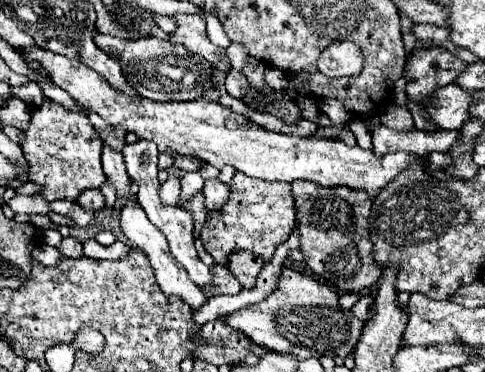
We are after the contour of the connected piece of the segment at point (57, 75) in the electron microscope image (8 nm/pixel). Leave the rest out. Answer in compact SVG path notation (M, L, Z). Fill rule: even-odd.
M28 47L24 55L28 55L28 59L36 59L36 63L40 63L50 75L52 83L64 89L80 107L98 113L108 125L122 127L138 139L154 141L160 153L192 155L218 169L232 165L236 171L264 181L292 183L296 179L306 179L320 183L322 187L346 185L350 189L362 189L370 199L374 199L388 181L404 169L410 169L416 161L416 155L404 155L402 151L388 153L378 159L372 151L346 147L340 139L308 139L272 133L252 121L246 121L228 107L206 99L186 103L158 103L150 99L132 101L124 93L112 89L102 75L76 59L68 59L40 47Z

